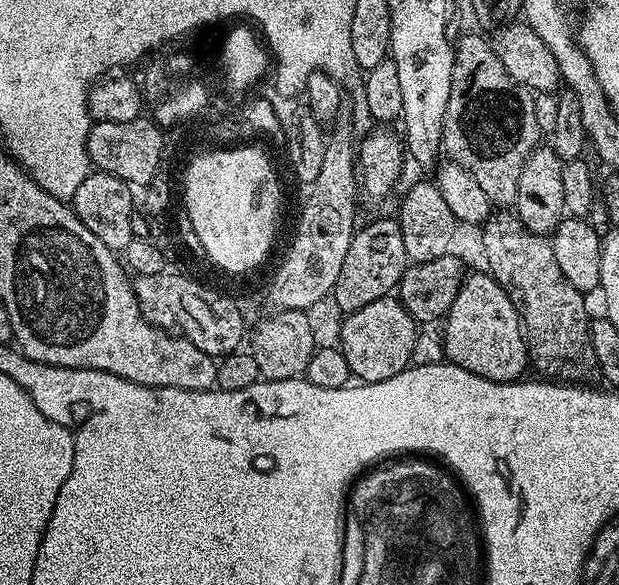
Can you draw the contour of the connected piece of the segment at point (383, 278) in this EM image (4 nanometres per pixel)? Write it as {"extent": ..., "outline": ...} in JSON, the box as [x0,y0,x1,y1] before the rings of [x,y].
{"extent":[333,217,408,315],"outline":[[[394,217],[379,218],[368,226],[360,225],[351,238],[349,252],[345,252],[333,299],[344,315],[365,308],[365,304],[373,304],[373,300],[388,297],[398,287],[408,265],[405,240],[401,240],[401,228]]]}

